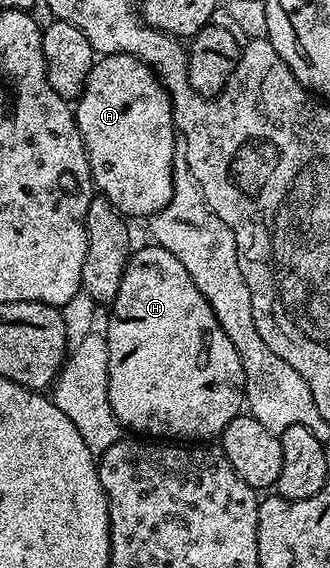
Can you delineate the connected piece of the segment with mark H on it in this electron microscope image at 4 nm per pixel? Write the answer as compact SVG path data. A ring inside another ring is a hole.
M148 243L148 248L136 247L132 251L130 260L125 266L125 274L121 278L121 290L117 290L117 298L111 301L111 321L105 327L107 345L109 346L109 402L113 406L113 414L118 418L124 429L132 428L132 433L142 434L147 438L162 438L167 442L207 442L210 436L218 437L233 422L233 418L240 415L245 408L245 381L243 378L243 363L225 330L221 330L221 322L213 314L205 294L197 290L193 278L189 278L189 270L169 254L169 250L158 244Z

